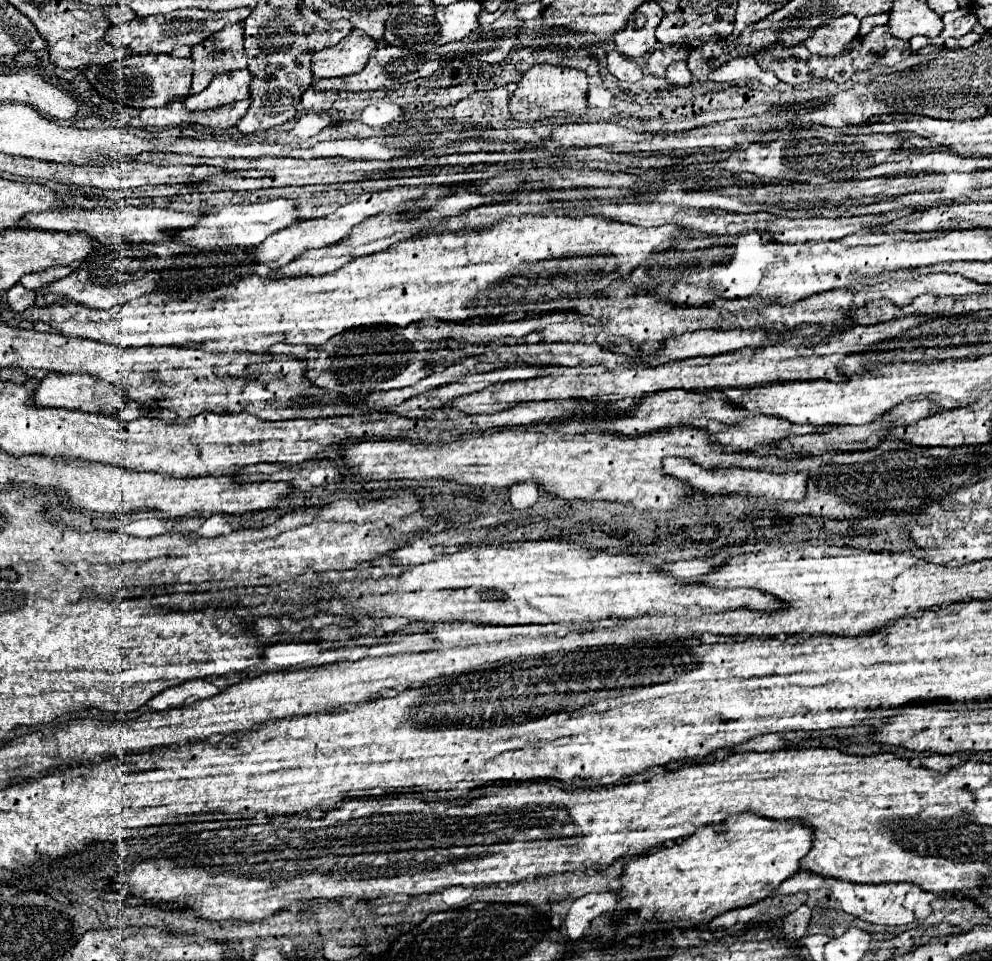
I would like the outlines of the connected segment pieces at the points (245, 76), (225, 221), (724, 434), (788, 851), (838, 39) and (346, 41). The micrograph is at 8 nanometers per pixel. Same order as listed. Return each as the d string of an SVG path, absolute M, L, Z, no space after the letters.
M249 70L221 74L215 76L201 94L185 98L183 104L187 110L209 110L229 104L233 100L243 100L251 96L251 82L253 74L249 74Z
M277 198L263 204L247 204L247 206L213 206L207 210L207 216L193 226L193 230L181 232L181 242L195 248L223 248L223 246L247 246L255 248L263 240L267 240L277 230L293 226L299 222L297 206L293 200Z
M749 416L743 422L729 426L715 420L697 420L687 422L693 428L703 428L709 432L711 438L715 438L723 446L733 446L741 450L751 450L755 444L773 444L783 438L789 438L791 434L811 434L811 432L825 432L833 426L813 426L813 424L791 424L783 418L769 418L769 416Z
M741 812L737 816L729 816L719 826L699 828L693 836L689 836L677 846L661 848L649 856L631 860L625 866L625 872L617 880L617 884L613 880L609 888L621 894L621 902L617 910L629 912L625 916L625 928L629 934L659 930L659 924L649 922L651 918L657 918L661 926L667 926L667 928L671 928L671 924L677 928L689 928L701 922L711 922L717 914L723 914L727 910L749 906L771 896L781 886L781 882L785 882L787 878L799 872L801 858L809 854L813 846L813 838L815 838L815 830L805 822L773 820L751 812Z
M841 16L829 22L823 28L817 28L813 38L805 42L807 50L819 56L839 54L847 48L847 44L859 34L859 20L855 16Z
M353 30L345 36L337 46L325 48L313 54L311 70L313 78L335 78L335 76L349 76L363 70L369 54L377 48L371 38Z

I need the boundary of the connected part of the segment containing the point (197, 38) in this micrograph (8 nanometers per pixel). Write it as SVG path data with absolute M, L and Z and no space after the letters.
M235 8L235 10L223 10L223 12L209 12L209 10L175 10L169 14L159 16L147 16L147 18L135 18L133 22L125 22L119 26L111 26L105 32L105 42L129 48L133 54L169 54L179 46L195 46L201 44L211 34L223 30L229 24L239 24L251 14L251 8Z

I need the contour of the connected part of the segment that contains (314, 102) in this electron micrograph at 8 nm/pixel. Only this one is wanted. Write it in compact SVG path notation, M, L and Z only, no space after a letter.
M305 90L301 96L301 106L305 110L329 110L333 106L333 102L337 100L337 92L313 92L313 90Z

